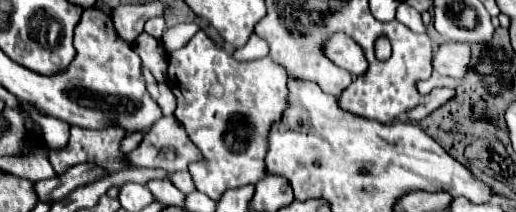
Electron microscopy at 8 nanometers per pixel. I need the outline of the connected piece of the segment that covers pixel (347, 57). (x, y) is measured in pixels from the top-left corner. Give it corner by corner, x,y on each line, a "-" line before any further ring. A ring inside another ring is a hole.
343,32
331,34
323,44
323,52
333,64
351,72
351,76
359,76
367,70
363,48

